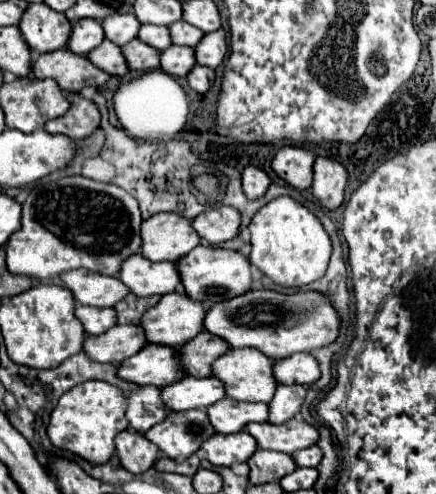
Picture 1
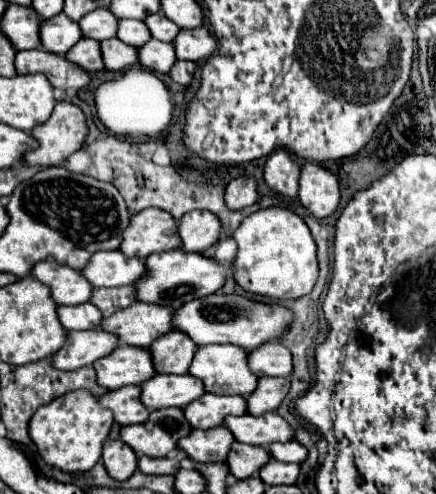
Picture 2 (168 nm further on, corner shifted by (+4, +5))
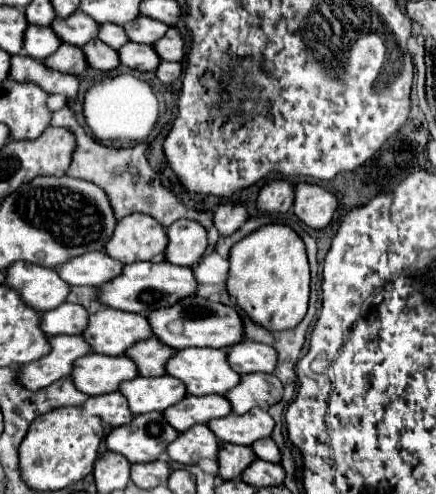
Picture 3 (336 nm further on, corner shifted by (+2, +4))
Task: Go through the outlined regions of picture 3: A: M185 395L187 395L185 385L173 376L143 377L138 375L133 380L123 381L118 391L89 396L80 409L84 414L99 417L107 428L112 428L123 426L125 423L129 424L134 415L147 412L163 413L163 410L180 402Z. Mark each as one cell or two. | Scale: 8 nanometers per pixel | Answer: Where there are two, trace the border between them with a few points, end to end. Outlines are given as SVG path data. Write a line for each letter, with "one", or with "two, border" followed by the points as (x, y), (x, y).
A: two, border (117, 391), (126, 400), (128, 410), (133, 415)

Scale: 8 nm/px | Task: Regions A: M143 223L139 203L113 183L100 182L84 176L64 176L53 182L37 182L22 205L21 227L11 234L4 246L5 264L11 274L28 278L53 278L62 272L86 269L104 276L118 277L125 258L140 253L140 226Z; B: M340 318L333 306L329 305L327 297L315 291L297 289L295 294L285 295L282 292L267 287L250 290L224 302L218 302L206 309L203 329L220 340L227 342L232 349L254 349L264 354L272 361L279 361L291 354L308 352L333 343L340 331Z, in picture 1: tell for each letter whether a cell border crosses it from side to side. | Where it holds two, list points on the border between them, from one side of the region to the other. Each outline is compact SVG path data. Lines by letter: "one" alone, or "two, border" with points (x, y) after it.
A: one
B: one

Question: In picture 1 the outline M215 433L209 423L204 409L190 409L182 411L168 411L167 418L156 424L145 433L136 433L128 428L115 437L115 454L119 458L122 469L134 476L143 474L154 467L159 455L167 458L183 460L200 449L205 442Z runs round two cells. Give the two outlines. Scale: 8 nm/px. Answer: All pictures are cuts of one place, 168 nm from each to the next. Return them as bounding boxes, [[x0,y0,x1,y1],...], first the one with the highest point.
[[143,409,215,460],[115,428,158,476]]

